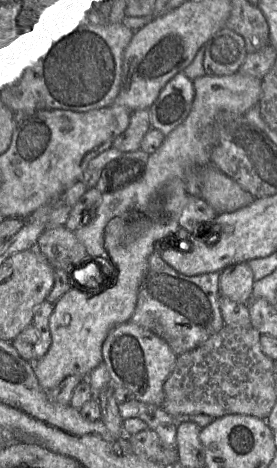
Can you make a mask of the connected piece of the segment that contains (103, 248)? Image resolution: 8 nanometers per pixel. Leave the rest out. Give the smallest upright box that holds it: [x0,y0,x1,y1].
[33,71,261,391]

